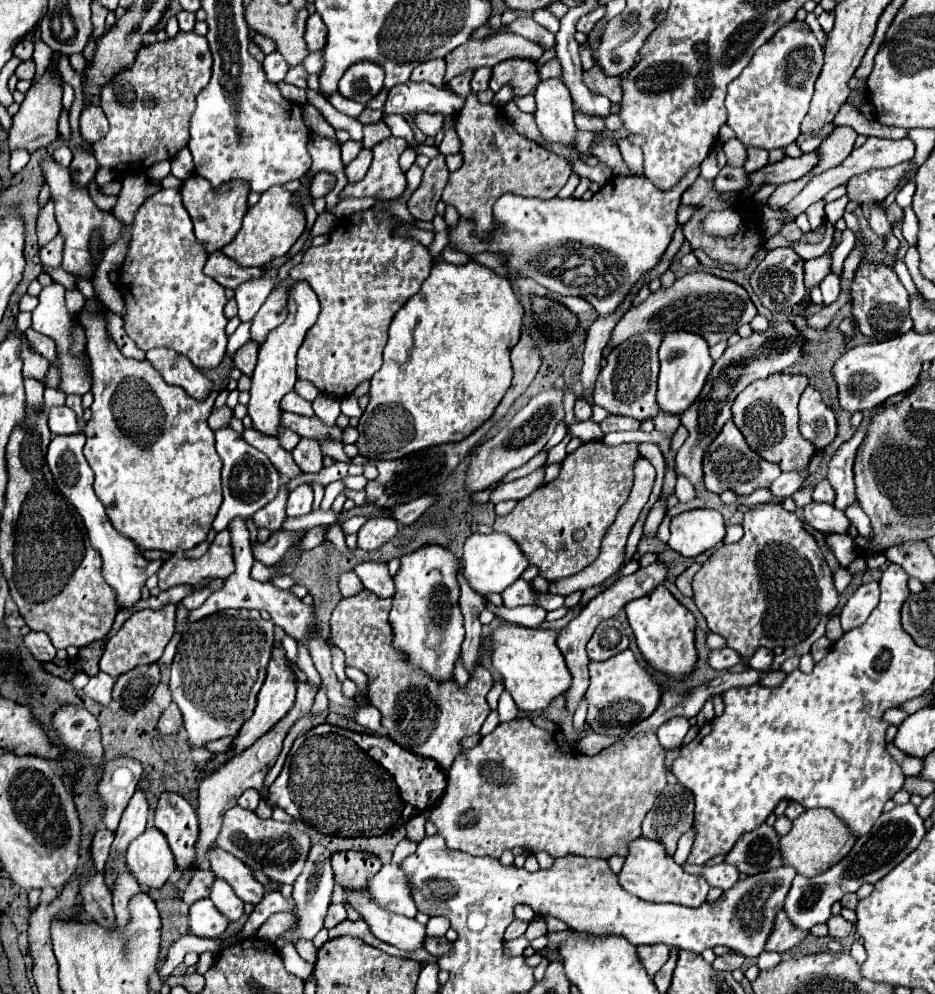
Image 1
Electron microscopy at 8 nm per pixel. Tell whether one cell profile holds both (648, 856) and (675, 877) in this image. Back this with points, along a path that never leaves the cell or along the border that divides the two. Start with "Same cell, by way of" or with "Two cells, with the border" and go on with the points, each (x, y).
Same cell, by way of (664, 878)

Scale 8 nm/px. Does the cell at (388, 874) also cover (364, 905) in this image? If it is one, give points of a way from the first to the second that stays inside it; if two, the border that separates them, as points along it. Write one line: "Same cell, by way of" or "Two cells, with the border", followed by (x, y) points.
Two cells, with the border (368, 888), (368, 894), (371, 894), (371, 897), (379, 907), (391, 911), (392, 914), (415, 918)

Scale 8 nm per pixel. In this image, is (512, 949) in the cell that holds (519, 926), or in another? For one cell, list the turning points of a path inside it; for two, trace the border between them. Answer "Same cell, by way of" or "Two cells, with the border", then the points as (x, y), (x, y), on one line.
Two cells, with the border (504, 942), (518, 939), (519, 937), (522, 937), (525, 934)

